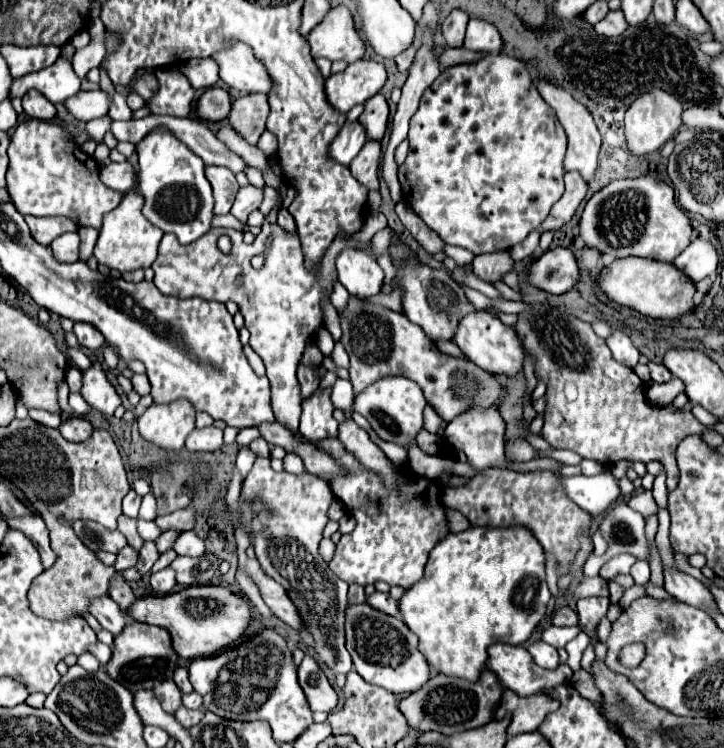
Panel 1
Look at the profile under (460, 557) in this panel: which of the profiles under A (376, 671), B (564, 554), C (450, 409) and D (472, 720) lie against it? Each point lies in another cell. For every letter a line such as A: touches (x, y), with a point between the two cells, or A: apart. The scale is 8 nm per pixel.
A: touches (417, 642)
B: touches (516, 525)
C: apart
D: touches (461, 677)

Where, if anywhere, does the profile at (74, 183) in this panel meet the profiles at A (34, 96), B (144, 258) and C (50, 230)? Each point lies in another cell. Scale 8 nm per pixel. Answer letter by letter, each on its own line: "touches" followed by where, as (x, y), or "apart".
A: touches (41, 119)
B: touches (109, 211)
C: touches (53, 215)

